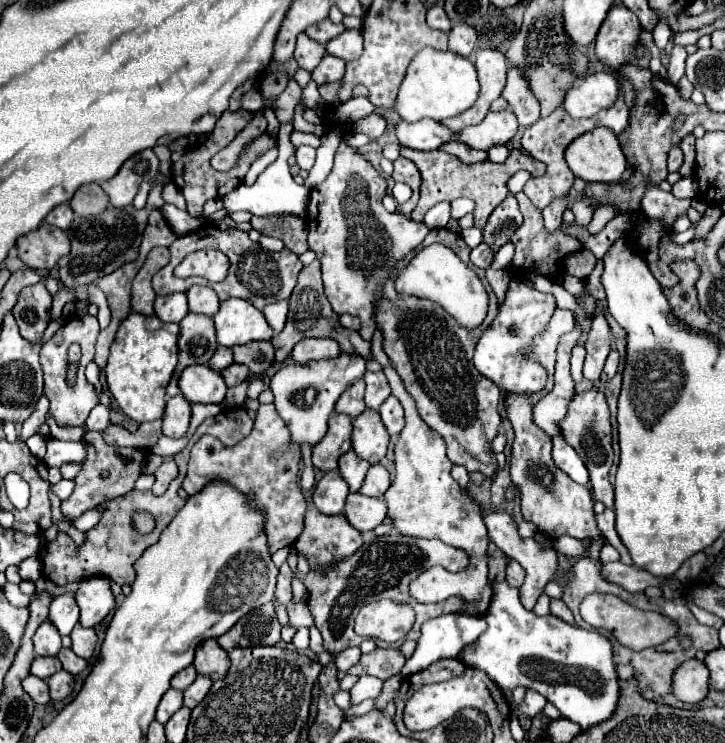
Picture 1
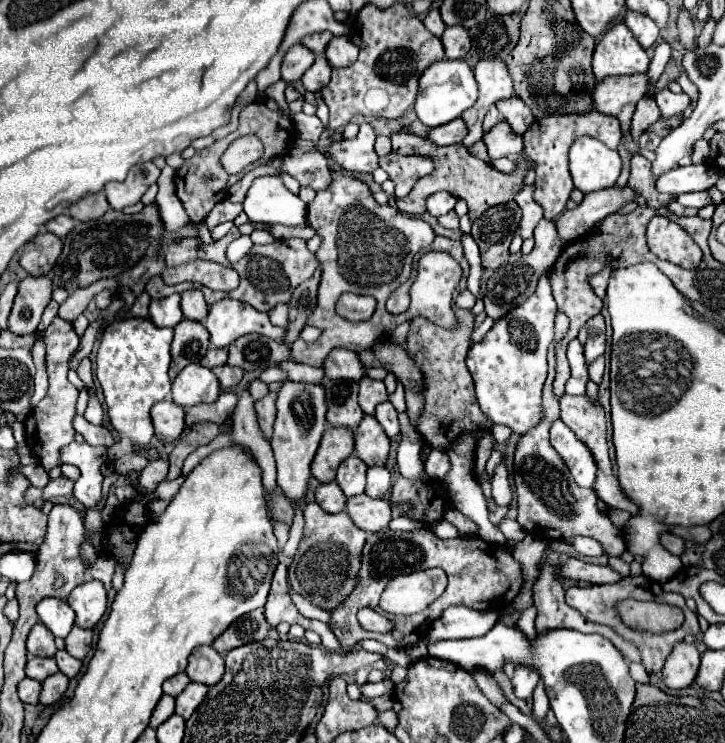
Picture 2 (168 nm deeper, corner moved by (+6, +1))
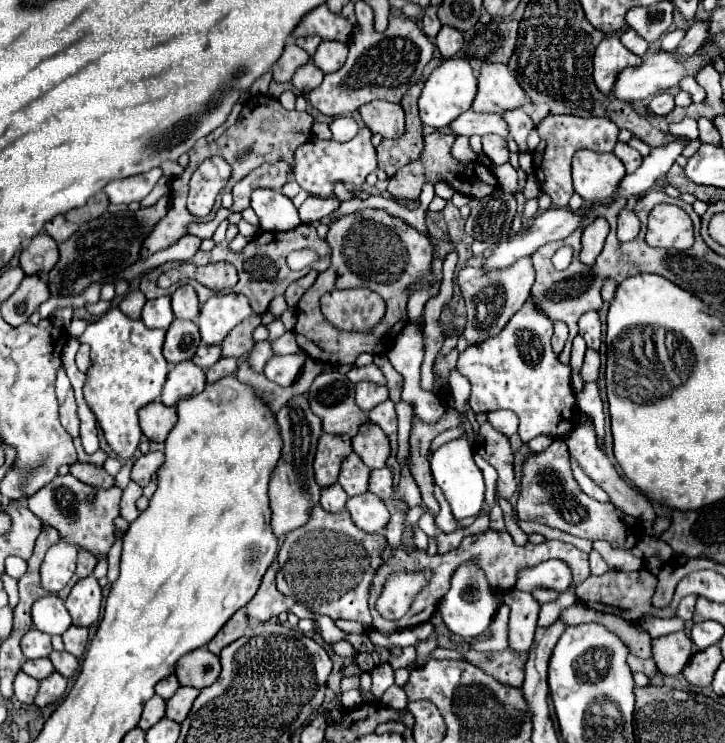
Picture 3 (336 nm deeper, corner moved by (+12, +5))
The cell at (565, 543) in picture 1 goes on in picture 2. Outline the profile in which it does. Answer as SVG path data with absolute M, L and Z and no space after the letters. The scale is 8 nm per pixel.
M574 537L574 539L568 539L568 543L572 543L580 553L584 553L588 557L600 557L606 553L598 541L588 539L588 537Z

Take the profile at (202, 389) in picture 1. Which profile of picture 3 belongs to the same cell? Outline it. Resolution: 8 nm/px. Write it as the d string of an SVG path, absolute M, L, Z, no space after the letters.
M184 361L170 369L164 389L162 389L162 403L176 405L184 397L202 393L204 387L206 387L204 371L198 365L194 365L192 361Z

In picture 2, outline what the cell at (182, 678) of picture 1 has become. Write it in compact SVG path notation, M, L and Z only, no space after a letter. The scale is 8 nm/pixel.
M178 673L176 677L170 677L170 679L162 685L162 689L164 689L166 695L176 697L176 695L180 695L180 693L184 691L184 687L186 687L188 683L190 683L190 679L186 677L186 673Z

